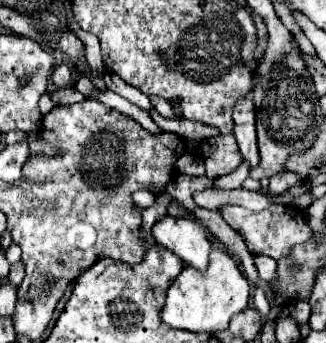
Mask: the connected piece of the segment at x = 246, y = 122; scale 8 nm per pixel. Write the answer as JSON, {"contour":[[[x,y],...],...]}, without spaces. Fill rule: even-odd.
{"contour":[[[240,99],[234,105],[234,137],[238,141],[238,147],[244,155],[244,159],[250,161],[252,167],[258,165],[258,145],[256,145],[256,109],[252,99]]]}

